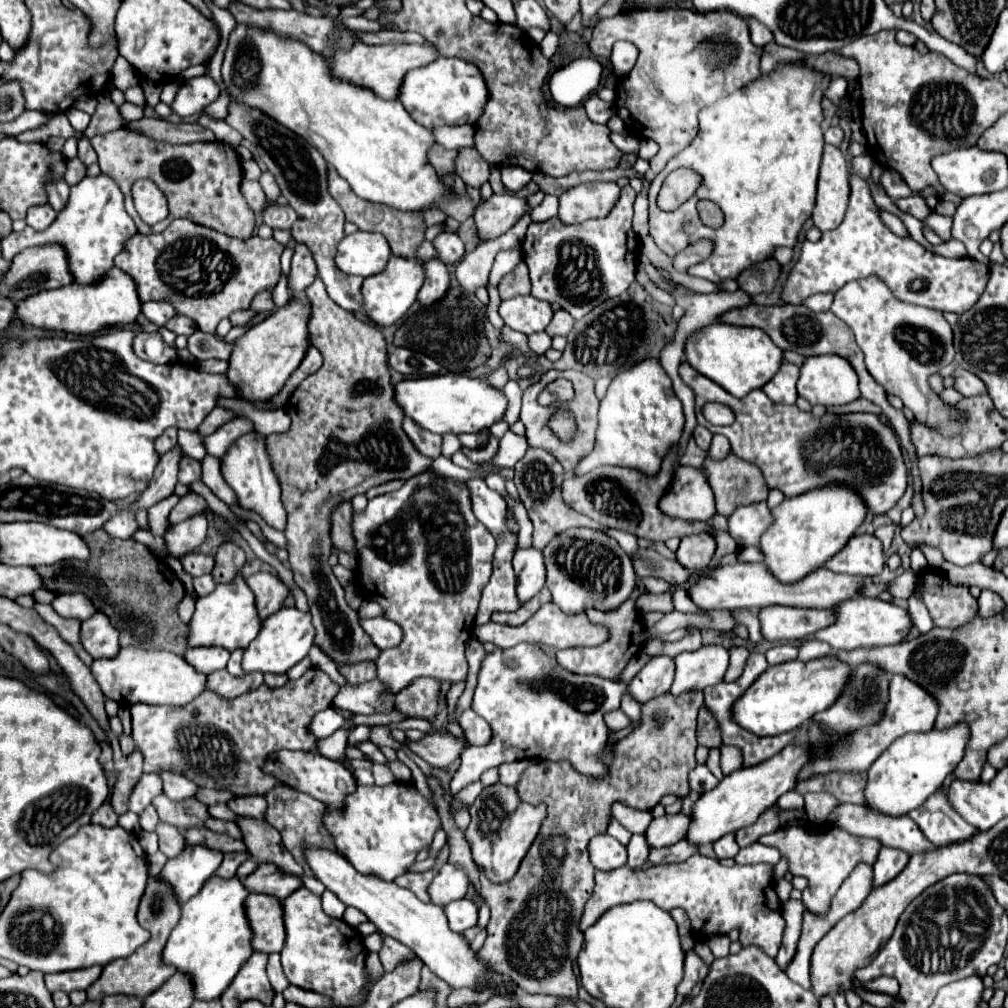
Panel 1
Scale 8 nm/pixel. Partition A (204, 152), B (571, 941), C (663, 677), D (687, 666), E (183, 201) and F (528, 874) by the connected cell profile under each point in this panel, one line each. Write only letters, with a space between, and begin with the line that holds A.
A E
B F
C
D

